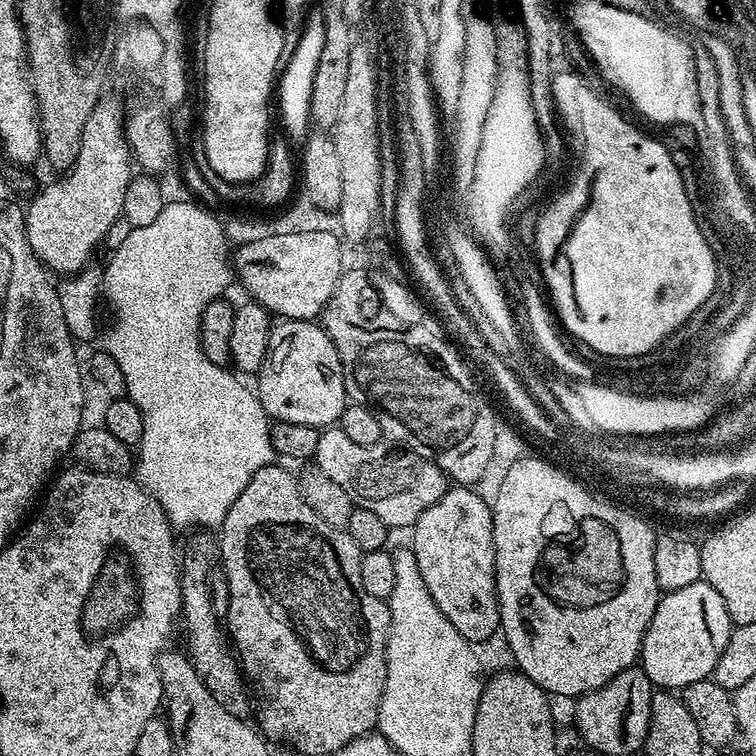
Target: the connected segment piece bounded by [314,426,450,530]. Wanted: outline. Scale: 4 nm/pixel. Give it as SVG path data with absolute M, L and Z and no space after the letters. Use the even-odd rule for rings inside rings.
M328 426L321 431L314 464L322 470L322 474L326 474L326 478L334 478L334 482L338 482L338 486L346 490L346 494L352 499L355 507L365 508L378 514L378 518L382 518L382 522L386 522L392 530L404 527L407 529L415 524L422 510L434 506L434 502L438 502L438 498L442 498L442 494L450 487L448 477L433 460L428 460L425 456L420 456L411 450L389 446L384 442L374 446L358 446L358 442L350 442L350 438L346 438L346 434L339 426Z

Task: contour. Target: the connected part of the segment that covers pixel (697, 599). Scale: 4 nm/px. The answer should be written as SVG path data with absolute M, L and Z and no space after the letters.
M701 578L690 586L682 586L682 590L661 595L640 647L639 663L657 689L682 690L690 682L711 677L730 642L733 627L722 594Z

